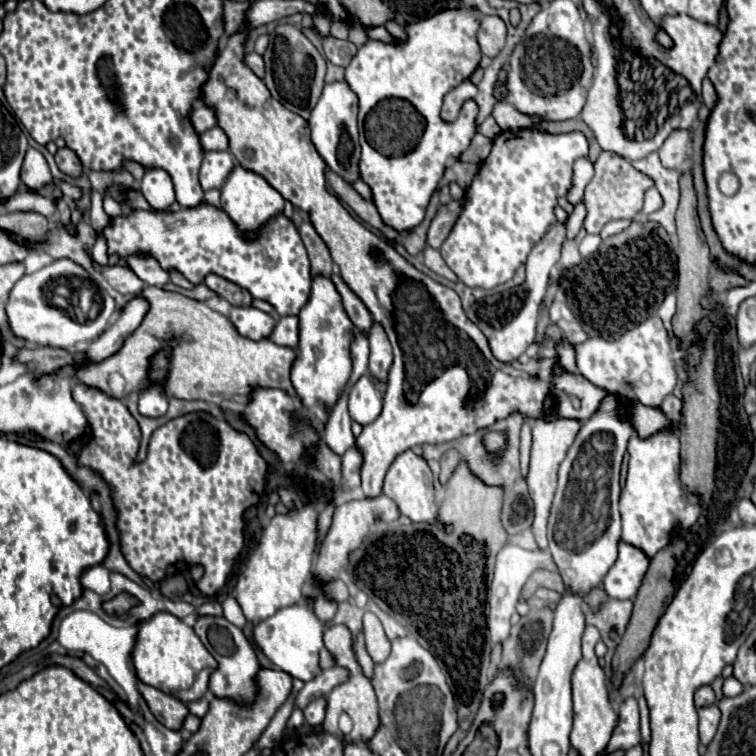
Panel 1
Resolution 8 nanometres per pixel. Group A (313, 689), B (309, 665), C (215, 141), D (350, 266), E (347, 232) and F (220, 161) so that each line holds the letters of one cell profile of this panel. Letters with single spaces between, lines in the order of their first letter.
A
B
C
D E
F

